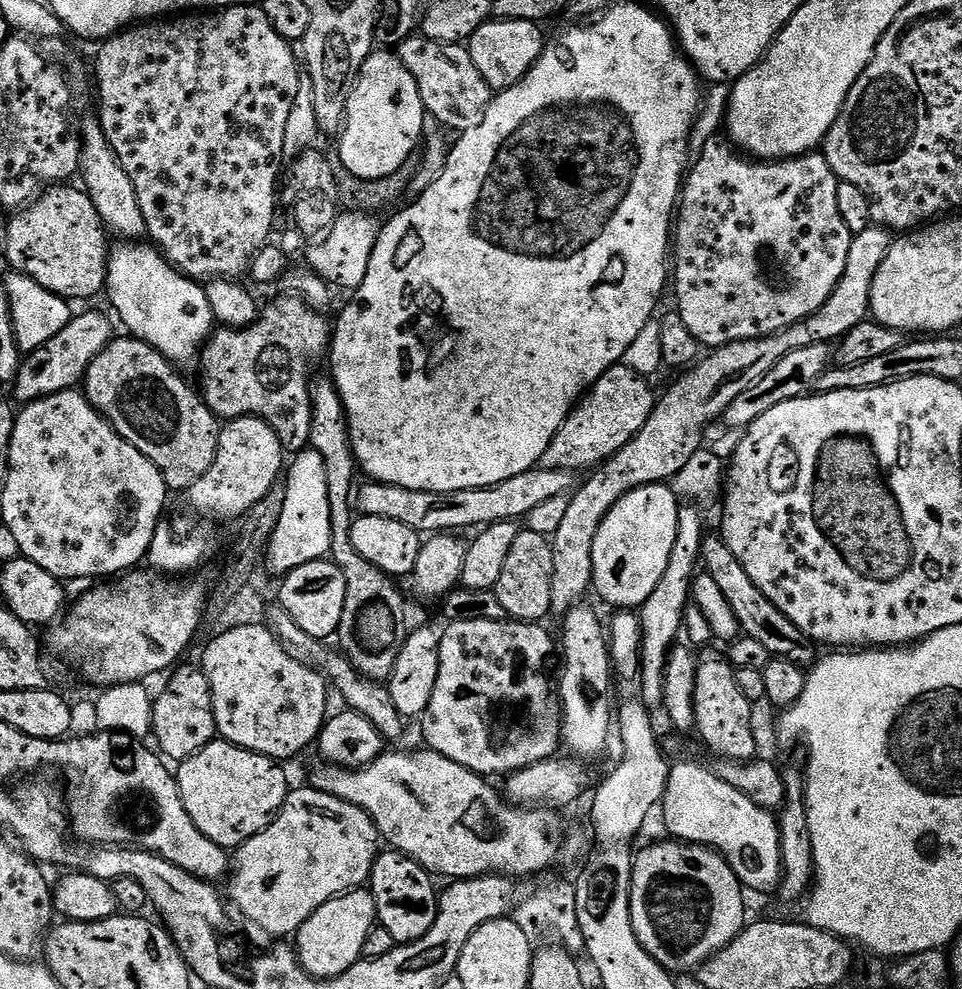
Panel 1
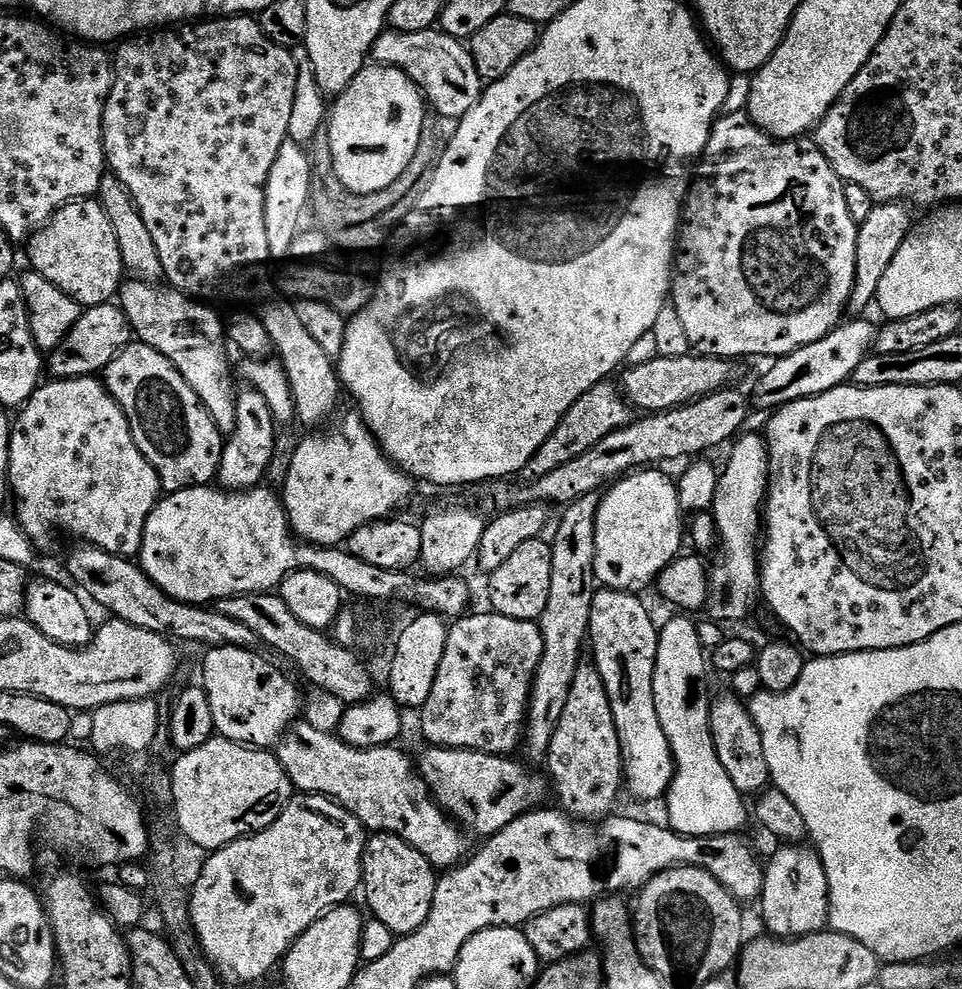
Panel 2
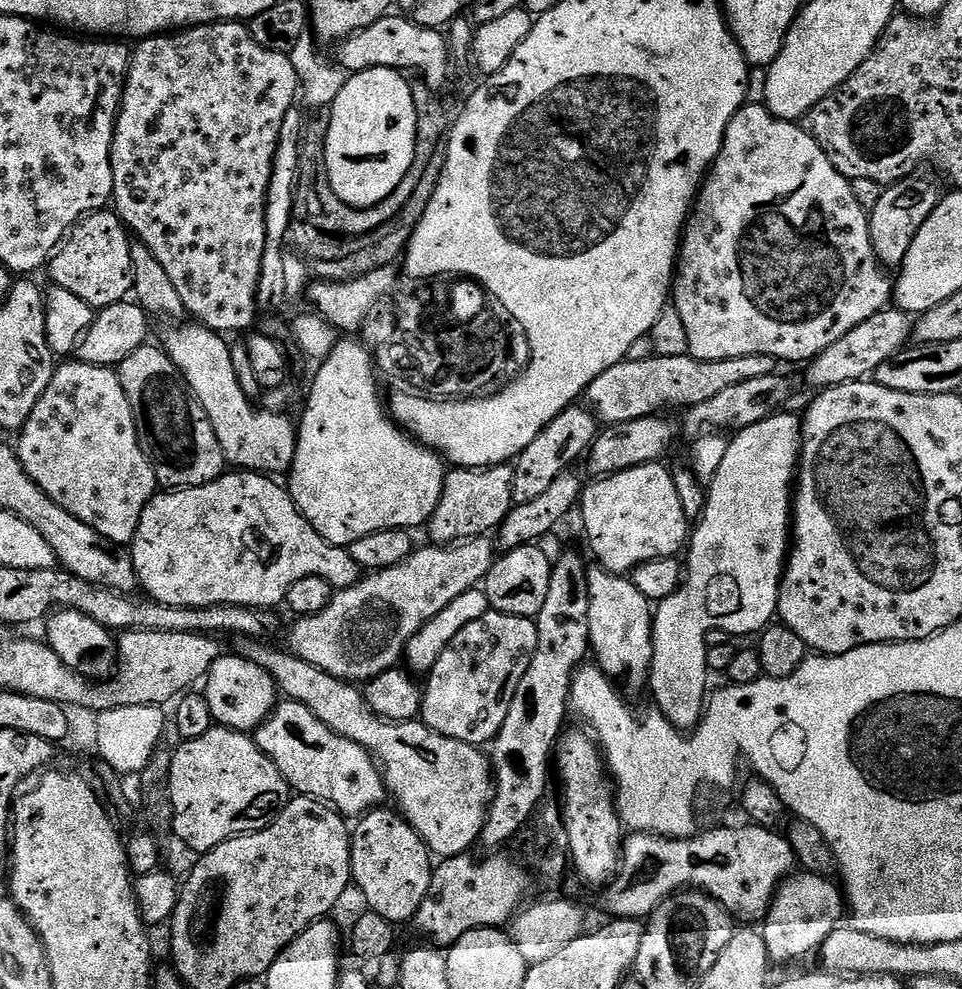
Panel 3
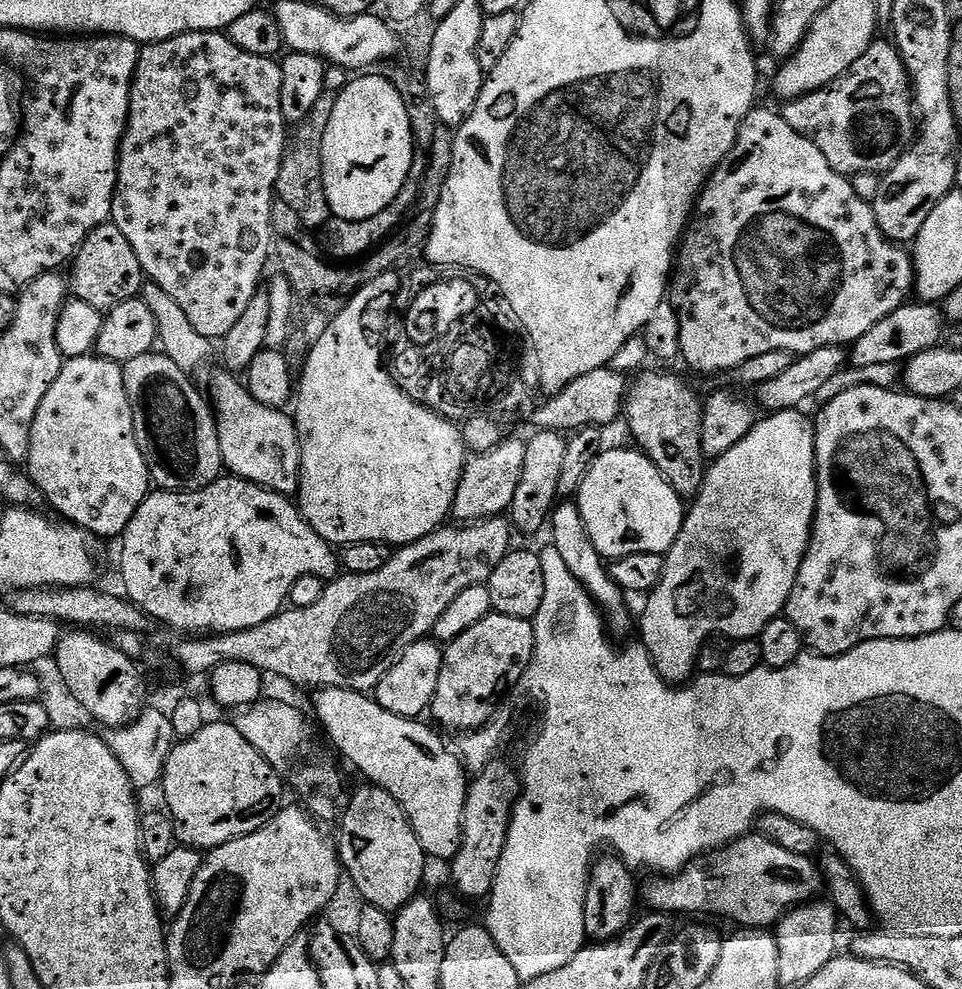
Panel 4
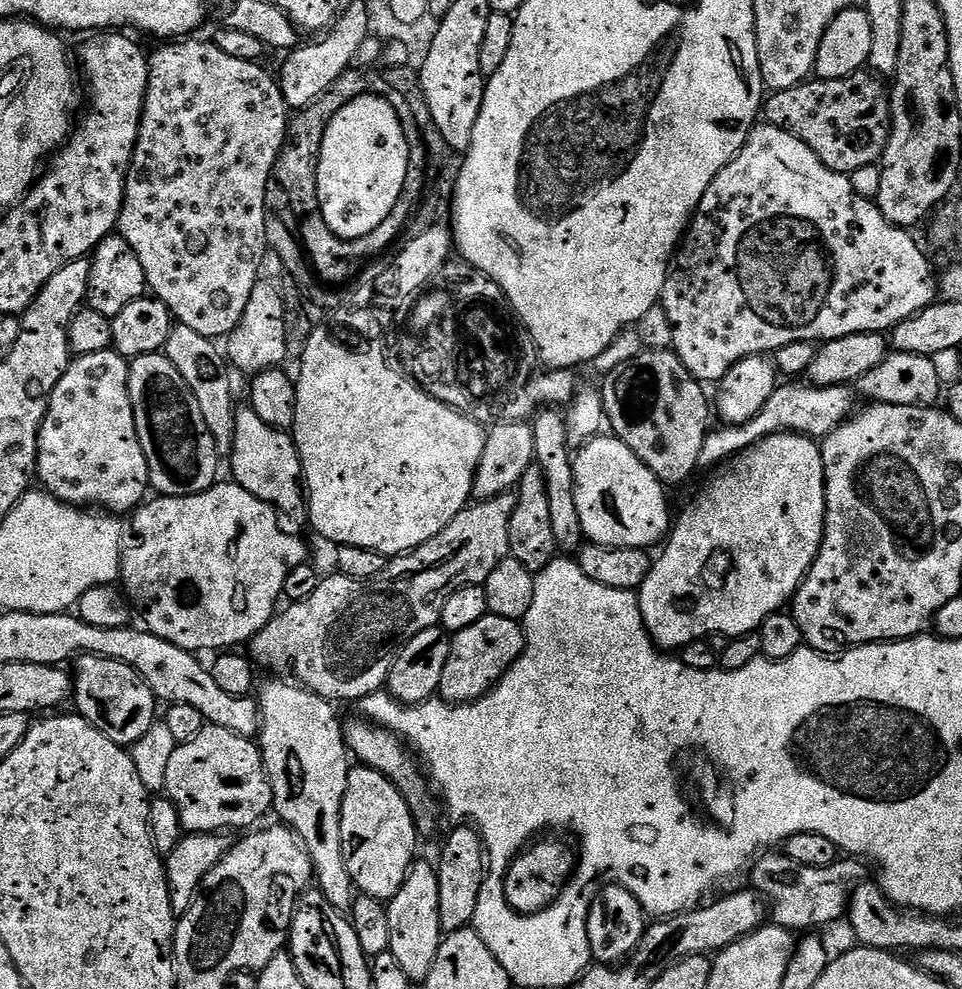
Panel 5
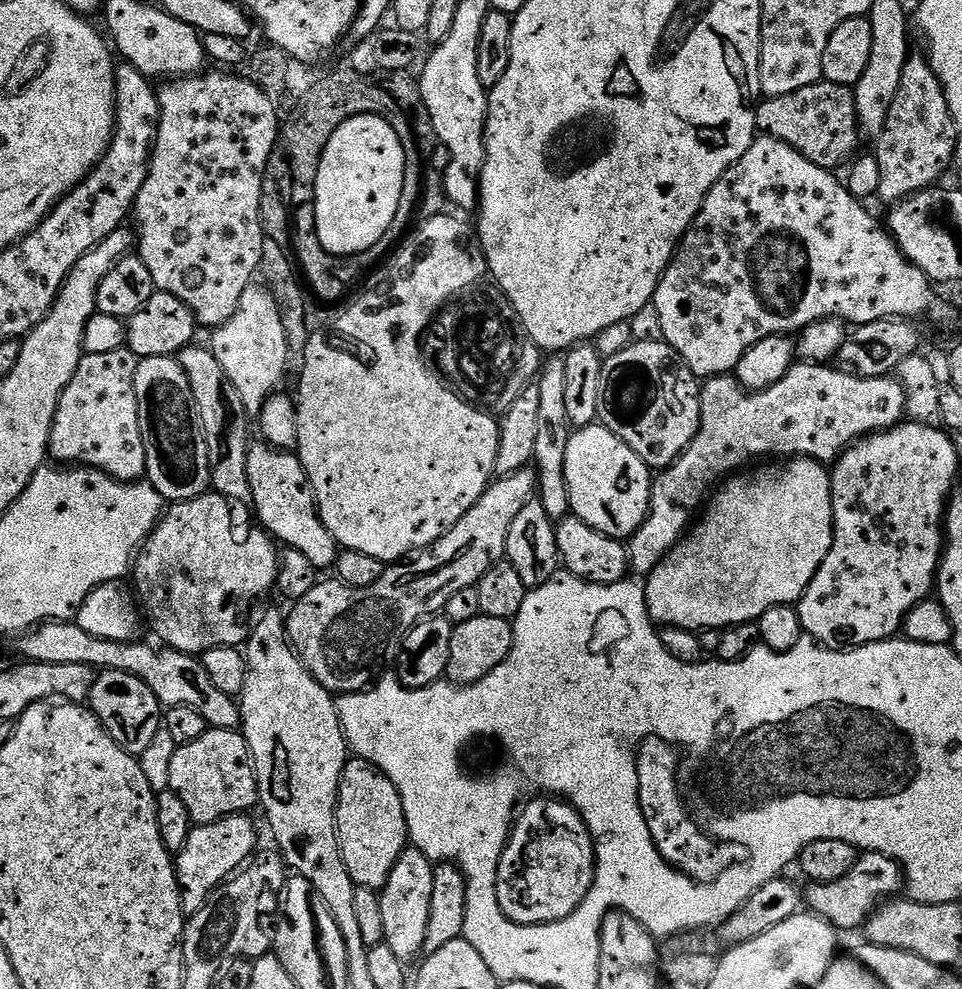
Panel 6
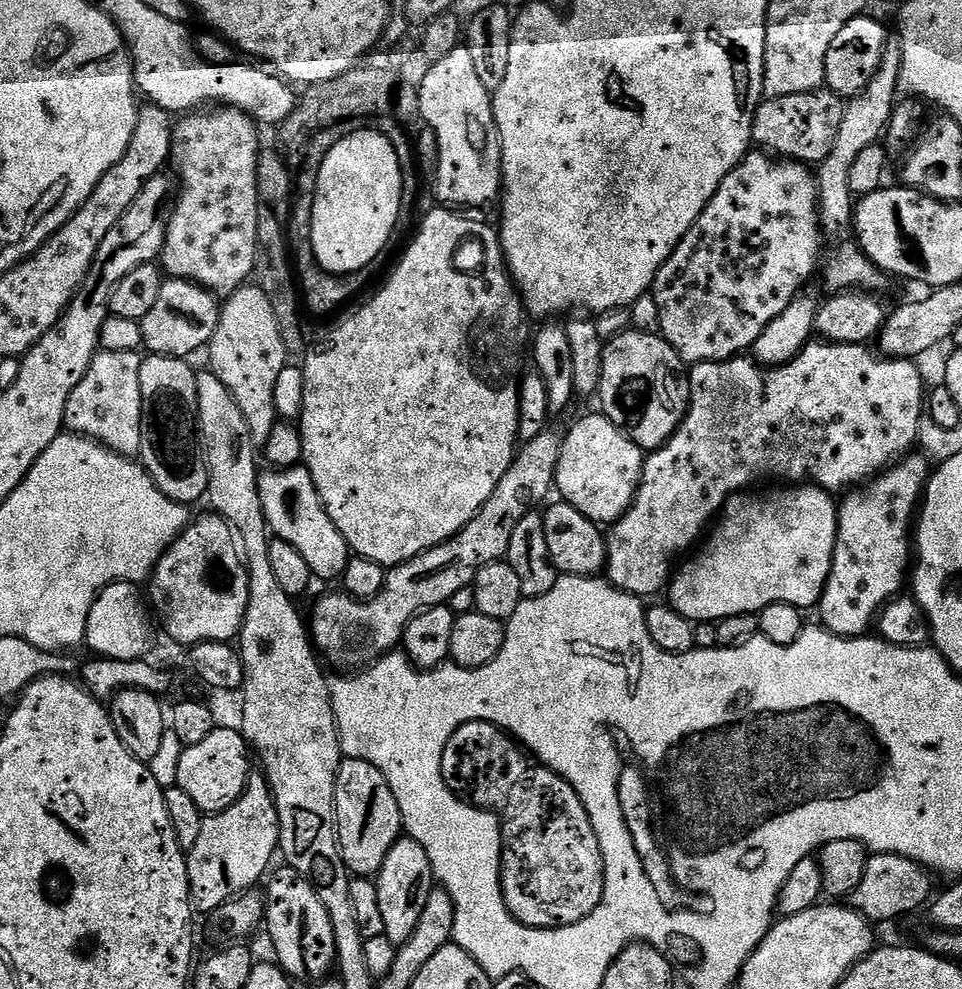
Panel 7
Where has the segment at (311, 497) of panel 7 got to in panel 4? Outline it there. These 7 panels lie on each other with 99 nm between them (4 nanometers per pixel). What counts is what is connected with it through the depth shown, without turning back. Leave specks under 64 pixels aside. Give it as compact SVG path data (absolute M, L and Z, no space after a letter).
M219 370L212 376L212 396L210 392L210 403L212 405L212 410L216 414L216 429L218 430L218 446L222 450L222 458L224 459L225 469L231 475L240 476L243 480L249 480L254 482L258 486L263 488L268 488L272 492L281 492L284 496L289 498L295 497L300 490L300 435L296 432L296 422L295 419L287 411L281 410L279 408L271 408L270 406L262 406L262 402L258 402L254 399L251 394L249 394L247 387L243 383L240 384L235 375L227 370Z

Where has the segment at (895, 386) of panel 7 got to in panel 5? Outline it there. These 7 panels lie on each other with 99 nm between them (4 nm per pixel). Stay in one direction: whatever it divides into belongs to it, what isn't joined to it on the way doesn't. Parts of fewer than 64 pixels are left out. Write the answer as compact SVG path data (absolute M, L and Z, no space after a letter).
M808 382L784 383L776 387L774 394L770 394L770 402L766 402L764 409L745 424L724 424L717 432L716 429L709 431L702 446L701 465L719 466L737 456L739 452L745 452L759 440L765 440L767 436L779 432L799 432L801 436L823 438L829 436L839 424L843 424L853 415L854 392L851 387L817 388Z

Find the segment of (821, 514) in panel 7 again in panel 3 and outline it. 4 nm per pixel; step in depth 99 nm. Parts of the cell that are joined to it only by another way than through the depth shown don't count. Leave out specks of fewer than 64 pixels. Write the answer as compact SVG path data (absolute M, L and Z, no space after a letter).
M781 410L754 426L739 429L729 439L722 467L707 485L704 512L695 521L686 544L688 564L686 560L680 587L670 598L655 605L652 618L652 668L648 672L647 687L650 692L652 688L655 707L675 728L691 730L704 714L710 679L709 647L704 643L704 636L713 630L726 632L732 638L748 636L751 632L759 634L777 615L780 581L784 579L784 565L790 555L794 481L798 475L801 443L801 417Z

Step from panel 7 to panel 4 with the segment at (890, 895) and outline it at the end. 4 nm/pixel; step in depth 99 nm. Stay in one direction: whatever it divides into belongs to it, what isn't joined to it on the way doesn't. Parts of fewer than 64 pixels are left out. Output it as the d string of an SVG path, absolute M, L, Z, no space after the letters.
M749 834L725 848L705 852L678 873L652 878L645 888L643 885L642 900L654 912L689 912L692 918L725 916L744 930L768 930L779 924L790 908L809 903L821 888L820 869L813 857L790 854L790 850L774 846L770 838Z

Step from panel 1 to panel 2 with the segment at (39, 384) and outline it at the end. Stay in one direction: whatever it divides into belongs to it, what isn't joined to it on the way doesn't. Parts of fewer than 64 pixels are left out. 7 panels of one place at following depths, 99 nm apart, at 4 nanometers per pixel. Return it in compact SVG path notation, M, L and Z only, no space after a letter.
M113 302L85 308L81 311L78 322L70 330L70 334L54 351L47 353L46 368L55 379L69 380L79 376L96 376L114 362L117 354L133 339L132 327L119 303Z

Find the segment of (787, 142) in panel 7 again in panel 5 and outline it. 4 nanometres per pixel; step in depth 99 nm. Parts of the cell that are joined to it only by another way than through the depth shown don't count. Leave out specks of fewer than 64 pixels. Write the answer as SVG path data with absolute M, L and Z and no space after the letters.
M868 70L855 72L841 80L821 80L819 78L809 78L805 80L803 84L794 86L790 90L782 90L781 92L771 93L762 105L762 116L767 123L778 126L778 130L792 132L795 136L797 136L797 138L799 138L799 140L806 142L806 146L810 146L810 150L814 150L814 154L818 154L818 158L830 170L845 174L851 174L851 172L858 170L862 166L870 166L871 164L877 163L877 161L883 157L886 146L888 145L888 131L892 128L892 105L890 103L889 89L886 87L883 79L877 78Z

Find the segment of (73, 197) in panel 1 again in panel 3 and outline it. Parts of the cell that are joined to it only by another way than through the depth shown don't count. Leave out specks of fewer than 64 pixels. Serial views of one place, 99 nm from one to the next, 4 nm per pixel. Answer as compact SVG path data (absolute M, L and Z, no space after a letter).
M115 211L91 212L68 233L64 243L56 249L46 272L52 275L51 283L55 287L70 290L70 294L82 298L82 302L86 302L93 310L122 304L132 292L132 245L130 233Z

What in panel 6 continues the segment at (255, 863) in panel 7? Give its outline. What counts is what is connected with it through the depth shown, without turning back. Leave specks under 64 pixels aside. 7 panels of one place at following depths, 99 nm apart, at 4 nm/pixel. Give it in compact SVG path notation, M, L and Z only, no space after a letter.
M241 814L227 816L213 824L197 824L193 827L190 838L186 838L186 846L175 853L176 877L185 917L190 918L198 910L202 910L212 893L253 859L251 856L256 848L256 824L250 817L251 815Z

